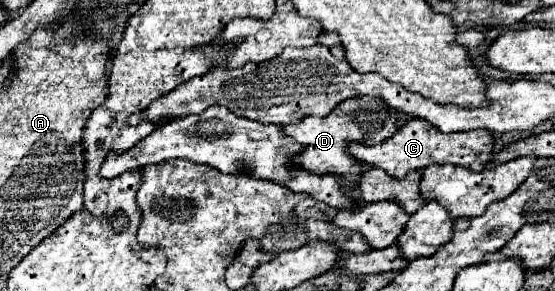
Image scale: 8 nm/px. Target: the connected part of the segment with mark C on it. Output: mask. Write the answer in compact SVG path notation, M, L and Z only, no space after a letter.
M411 119L407 121L395 137L389 137L373 147L361 145L359 141L351 141L347 145L347 153L355 157L357 161L363 161L371 167L379 167L391 177L405 177L411 171L425 169L431 163L451 163L465 167L469 171L481 171L487 161L491 161L491 149L493 147L493 135L489 131L469 131L469 133L441 133L433 125L429 125L423 119Z

